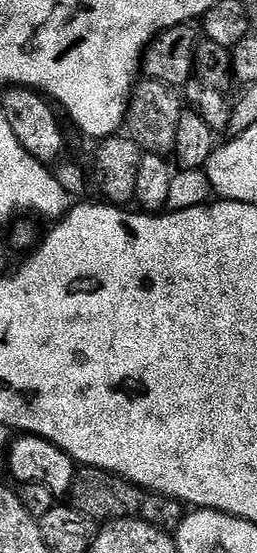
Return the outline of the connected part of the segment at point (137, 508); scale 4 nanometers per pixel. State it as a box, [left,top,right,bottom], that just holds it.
[67,467,183,533]

